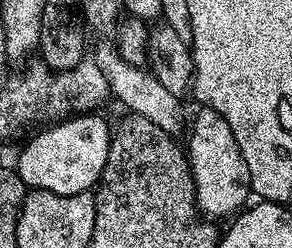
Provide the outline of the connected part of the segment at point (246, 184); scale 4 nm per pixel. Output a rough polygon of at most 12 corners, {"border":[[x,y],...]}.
{"border":[[222,120],[199,122],[189,159],[212,219],[252,197],[249,164]]}

